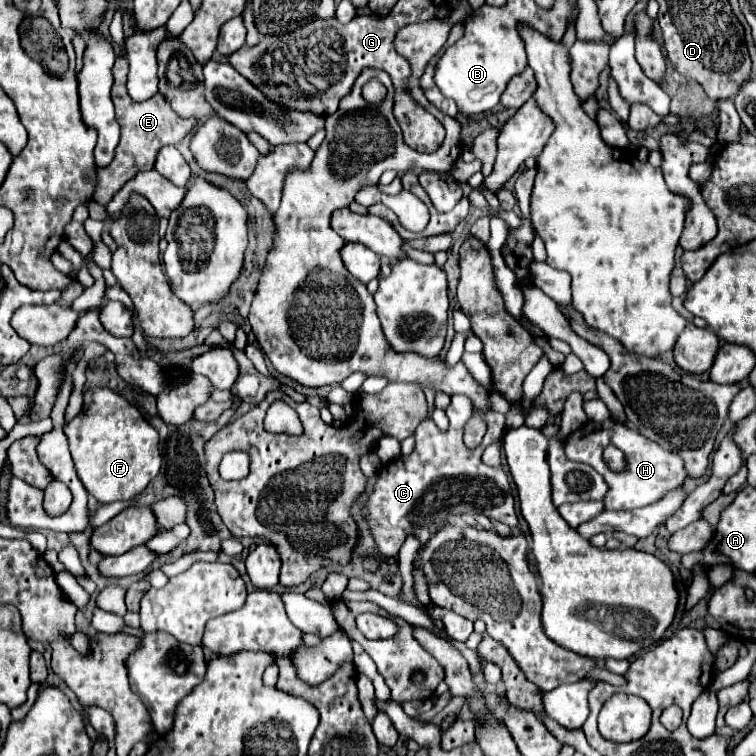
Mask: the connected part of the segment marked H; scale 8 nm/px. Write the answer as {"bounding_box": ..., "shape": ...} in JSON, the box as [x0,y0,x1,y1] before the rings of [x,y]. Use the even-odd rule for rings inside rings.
{"bounding_box":[563,418,687,510],"shape":[[[611,418],[603,422],[585,422],[579,430],[567,436],[567,440],[563,442],[563,450],[569,460],[589,464],[595,470],[599,470],[599,474],[605,478],[605,482],[609,484],[609,494],[603,500],[607,510],[635,510],[641,506],[649,506],[663,498],[671,488],[681,486],[687,477],[684,462],[677,454],[661,448],[657,442],[641,436],[637,430],[631,430],[625,424]],[[609,444],[617,446],[625,454],[623,472],[611,472],[605,466],[603,450]]]}

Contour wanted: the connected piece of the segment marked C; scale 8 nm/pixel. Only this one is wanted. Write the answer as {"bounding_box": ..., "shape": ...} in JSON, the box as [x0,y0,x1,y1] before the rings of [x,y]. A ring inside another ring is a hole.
{"bounding_box":[363,396,519,558],"shape":[[[453,396],[447,416],[451,422],[447,432],[441,432],[437,426],[423,424],[417,428],[415,450],[409,456],[401,456],[389,464],[383,464],[373,492],[363,504],[363,518],[369,526],[369,532],[381,554],[389,558],[397,558],[399,548],[409,534],[415,534],[425,544],[437,532],[437,526],[445,524],[447,516],[453,514],[483,514],[507,524],[509,528],[517,528],[519,524],[507,474],[501,466],[493,468],[481,460],[483,450],[491,442],[503,438],[505,416],[495,410],[485,412],[487,432],[475,450],[469,450],[461,440],[463,426],[473,416],[473,402],[467,402],[465,396]]]}

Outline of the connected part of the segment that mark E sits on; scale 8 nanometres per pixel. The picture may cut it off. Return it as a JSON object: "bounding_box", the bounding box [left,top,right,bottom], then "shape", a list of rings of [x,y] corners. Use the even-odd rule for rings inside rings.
{"bounding_box":[93,58,197,204],"shape":[[[125,58],[115,60],[113,78],[115,78],[113,104],[115,104],[115,118],[121,126],[121,142],[115,150],[113,162],[109,166],[97,168],[97,190],[93,192],[93,200],[99,204],[107,204],[113,198],[113,194],[117,194],[117,190],[121,190],[121,186],[129,182],[129,178],[133,178],[133,174],[141,170],[151,170],[159,148],[167,144],[177,144],[197,126],[197,118],[181,118],[173,114],[171,106],[165,102],[165,96],[161,94],[155,94],[153,98],[145,102],[133,102],[125,88],[125,82],[127,82],[127,60]]]}

